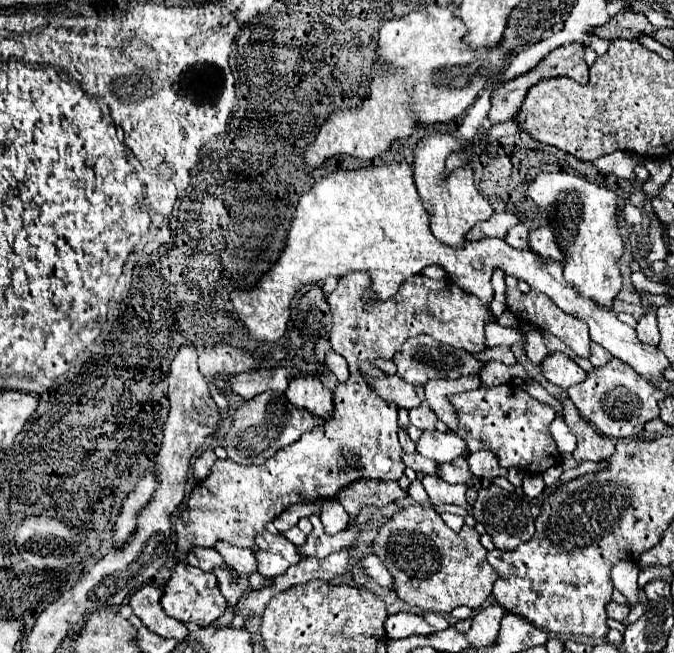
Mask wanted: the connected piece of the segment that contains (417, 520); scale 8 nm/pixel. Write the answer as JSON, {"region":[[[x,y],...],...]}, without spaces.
{"region":[[[411,505],[399,513],[395,513],[381,527],[377,539],[373,541],[373,553],[377,557],[381,557],[381,561],[385,561],[389,571],[393,571],[393,577],[397,581],[395,591],[405,603],[415,605],[423,611],[451,613],[459,605],[467,605],[471,609],[477,609],[479,605],[483,605],[489,599],[495,581],[499,579],[497,571],[487,561],[489,551],[481,545],[479,539],[481,539],[481,535],[479,535],[479,531],[475,531],[475,527],[463,525],[459,531],[451,531],[443,523],[439,513],[433,511],[431,505]]]}

